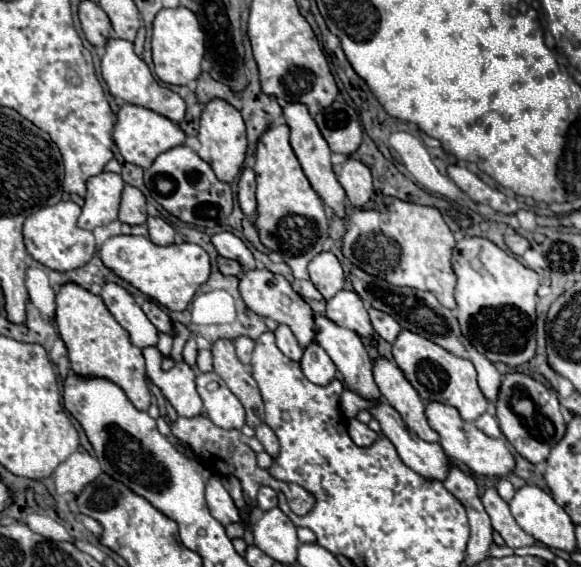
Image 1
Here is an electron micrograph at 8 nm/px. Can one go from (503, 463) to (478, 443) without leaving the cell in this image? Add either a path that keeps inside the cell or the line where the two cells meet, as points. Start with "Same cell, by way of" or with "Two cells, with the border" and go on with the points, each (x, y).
Same cell, by way of (495, 464), (492, 450)

